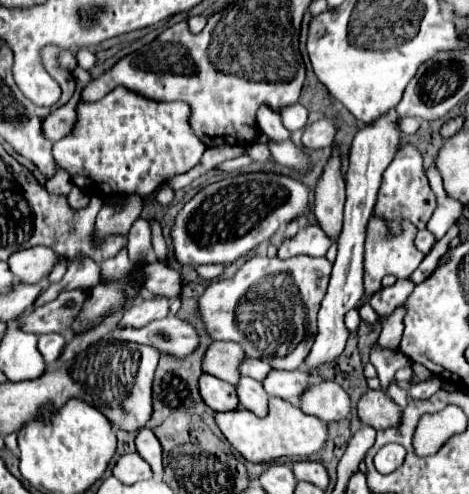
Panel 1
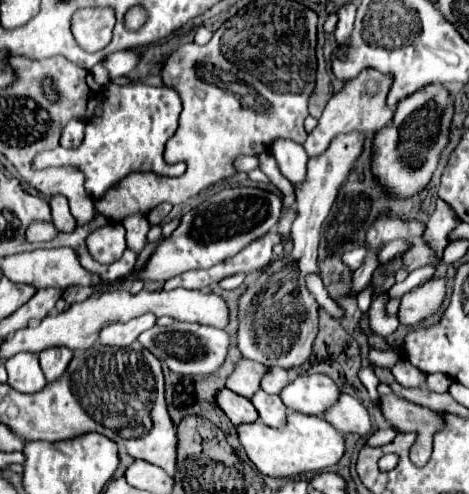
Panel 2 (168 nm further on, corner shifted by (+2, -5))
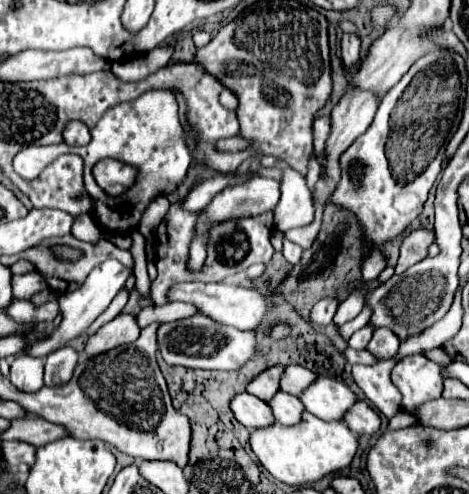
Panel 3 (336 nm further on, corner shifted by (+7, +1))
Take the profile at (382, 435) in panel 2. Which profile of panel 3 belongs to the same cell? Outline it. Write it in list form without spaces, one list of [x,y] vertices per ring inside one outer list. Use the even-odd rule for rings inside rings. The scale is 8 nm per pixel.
[[[399,412],[399,414],[395,414],[389,420],[389,428],[391,430],[395,430],[395,428],[407,428],[407,426],[413,426],[413,424],[417,424],[417,420],[411,418],[411,414],[407,414],[407,412]]]

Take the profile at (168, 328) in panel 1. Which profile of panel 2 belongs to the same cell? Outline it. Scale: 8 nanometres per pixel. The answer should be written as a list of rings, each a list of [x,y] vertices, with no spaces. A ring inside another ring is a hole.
[[[174,320],[170,326],[154,326],[138,336],[138,342],[148,348],[158,360],[162,360],[172,372],[176,374],[210,374],[218,370],[224,362],[226,348],[228,348],[228,334],[214,326],[204,324],[190,324]]]

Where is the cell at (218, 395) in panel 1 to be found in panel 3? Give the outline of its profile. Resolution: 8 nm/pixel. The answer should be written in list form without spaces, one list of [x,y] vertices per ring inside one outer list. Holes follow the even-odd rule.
[[[247,392],[237,394],[231,400],[231,410],[233,410],[235,418],[249,430],[275,424],[275,418],[273,418],[273,412],[269,410],[269,404],[259,400],[253,394],[247,394]]]

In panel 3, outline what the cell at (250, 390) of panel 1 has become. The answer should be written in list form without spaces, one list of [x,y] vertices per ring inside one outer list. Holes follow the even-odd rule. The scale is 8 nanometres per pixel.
[[[279,392],[271,402],[269,402],[273,416],[279,424],[283,426],[295,426],[297,422],[301,422],[301,414],[305,412],[305,406],[301,404],[301,400],[297,396]]]

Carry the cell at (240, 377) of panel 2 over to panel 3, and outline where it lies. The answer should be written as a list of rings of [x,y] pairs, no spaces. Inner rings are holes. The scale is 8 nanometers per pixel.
[[[273,366],[265,372],[261,372],[249,386],[247,386],[247,392],[269,402],[269,398],[273,398],[273,394],[277,394],[281,388],[279,388],[279,380],[281,380],[281,374],[283,374],[285,366]]]

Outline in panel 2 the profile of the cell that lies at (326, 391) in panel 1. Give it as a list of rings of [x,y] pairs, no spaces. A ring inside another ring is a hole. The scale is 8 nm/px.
[[[342,394],[338,396],[338,404],[334,408],[330,408],[330,412],[322,414],[322,418],[326,422],[330,422],[340,434],[370,434],[372,432],[372,424],[370,424],[370,416],[366,412],[366,408],[362,406],[360,400]]]

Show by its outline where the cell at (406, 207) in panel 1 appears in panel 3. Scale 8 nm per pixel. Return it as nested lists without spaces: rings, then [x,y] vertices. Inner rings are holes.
[[[325,298],[325,300],[319,300],[311,312],[309,312],[309,320],[317,326],[327,326],[333,316],[335,316],[335,310],[339,306],[339,300],[333,300],[333,298]]]

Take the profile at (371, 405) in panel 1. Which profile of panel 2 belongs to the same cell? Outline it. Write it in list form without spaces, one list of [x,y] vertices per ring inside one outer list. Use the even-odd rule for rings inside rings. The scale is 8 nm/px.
[[[398,394],[382,396],[378,408],[384,420],[398,432],[416,432],[416,449],[410,449],[410,460],[418,467],[423,467],[432,452],[432,436],[440,428],[440,416],[424,406],[416,406]]]

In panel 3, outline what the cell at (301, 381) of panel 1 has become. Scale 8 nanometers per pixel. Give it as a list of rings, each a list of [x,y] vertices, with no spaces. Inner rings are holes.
[[[319,376],[317,382],[311,384],[299,398],[307,412],[327,422],[343,420],[345,412],[357,402],[357,396],[343,382],[329,376]]]

